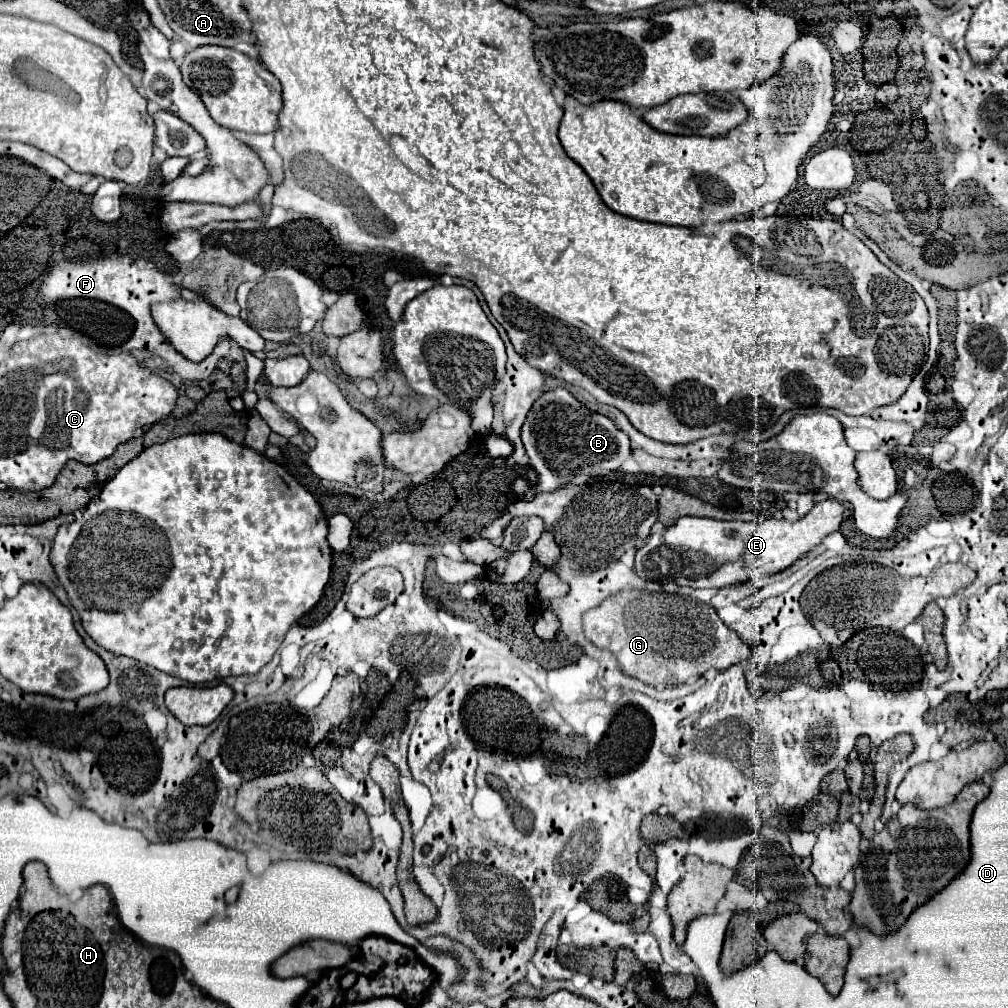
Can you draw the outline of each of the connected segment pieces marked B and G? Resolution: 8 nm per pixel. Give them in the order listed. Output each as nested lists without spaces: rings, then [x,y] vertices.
[[[555,388],[545,392],[529,412],[521,440],[529,456],[529,464],[539,474],[537,492],[551,492],[569,484],[575,474],[605,476],[617,472],[631,456],[629,436],[623,434],[615,422],[603,414],[585,408],[569,390]]]
[[[633,590],[633,592],[621,592],[617,596],[607,598],[597,608],[591,608],[583,614],[583,626],[585,636],[599,648],[611,650],[619,666],[625,674],[635,676],[651,686],[657,684],[679,684],[687,680],[689,676],[701,676],[709,668],[725,670],[737,662],[743,662],[751,656],[751,648],[737,636],[735,630],[731,630],[715,612],[715,608],[685,598],[679,594],[657,594],[657,592],[645,592],[645,590]]]

